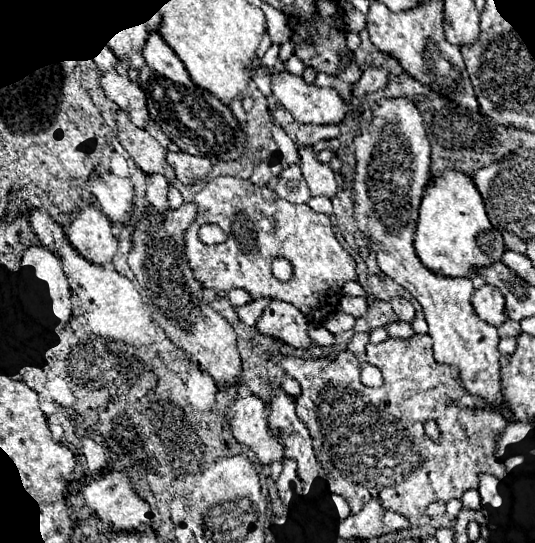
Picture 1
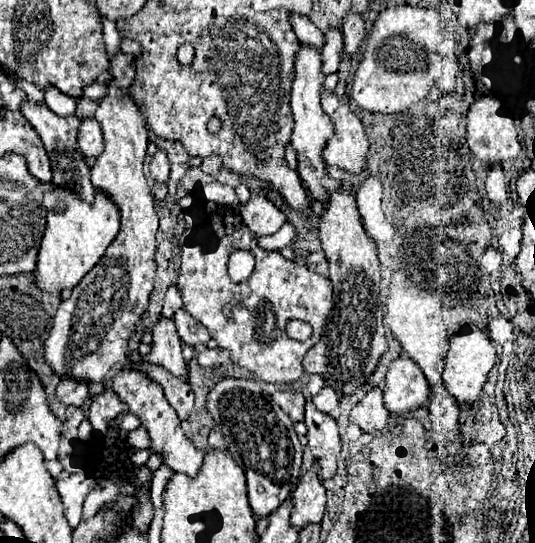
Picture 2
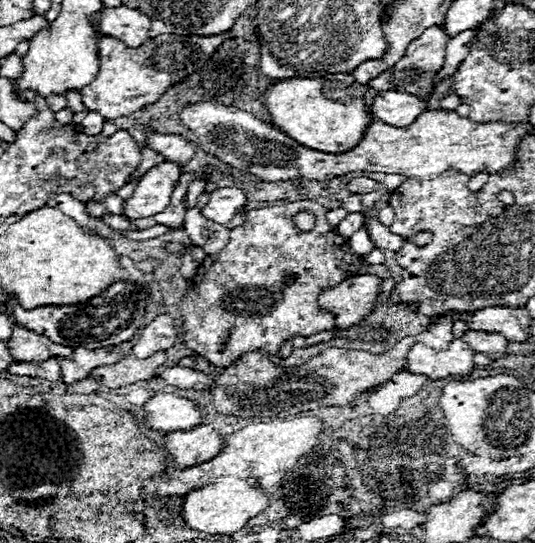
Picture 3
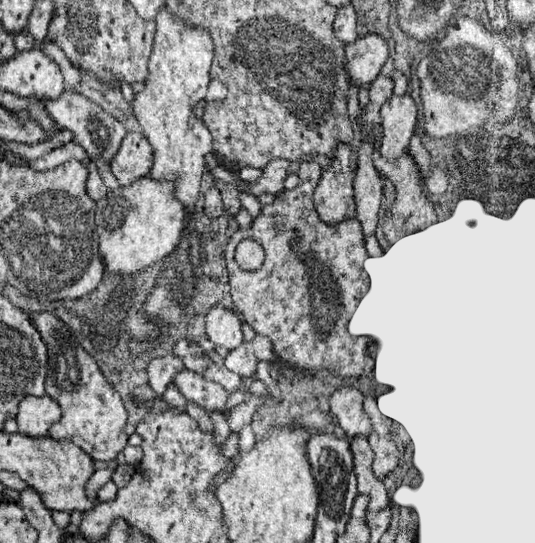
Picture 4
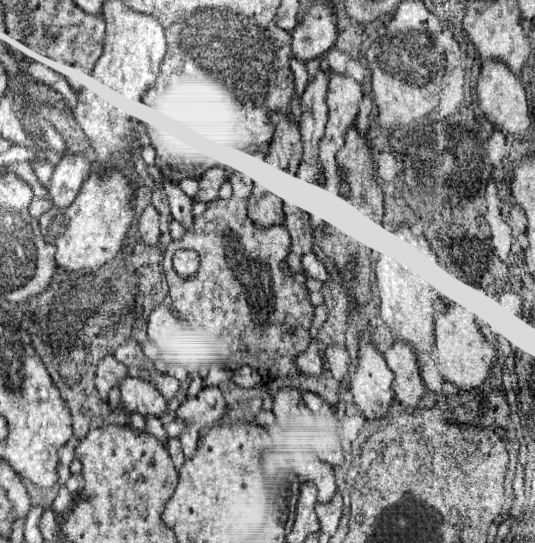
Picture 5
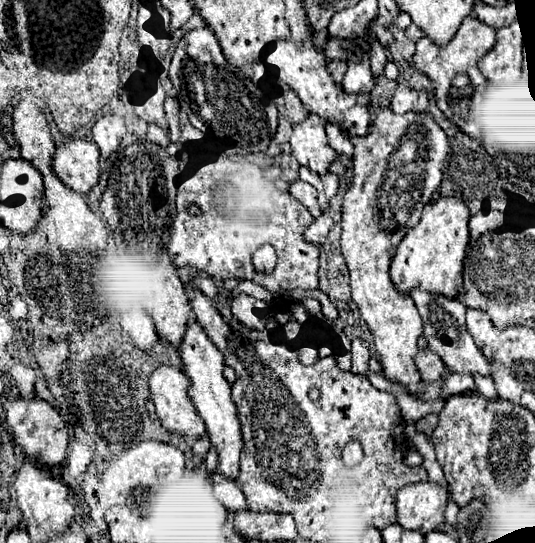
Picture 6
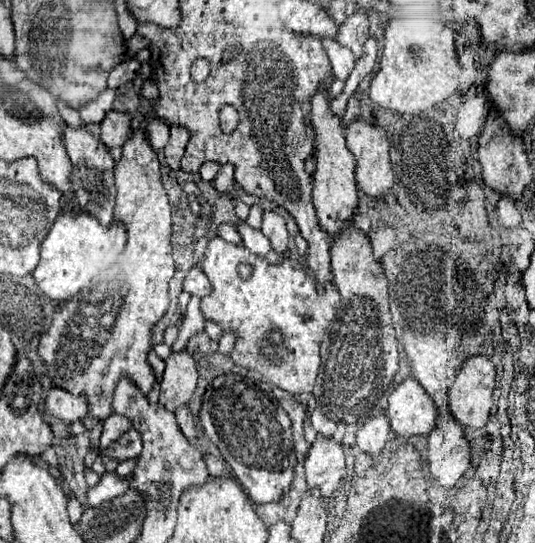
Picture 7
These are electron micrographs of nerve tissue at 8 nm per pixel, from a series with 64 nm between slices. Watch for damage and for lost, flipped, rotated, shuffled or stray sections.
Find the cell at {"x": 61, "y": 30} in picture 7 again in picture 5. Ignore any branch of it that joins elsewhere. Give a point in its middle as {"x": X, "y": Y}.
{"x": 42, "y": 21}

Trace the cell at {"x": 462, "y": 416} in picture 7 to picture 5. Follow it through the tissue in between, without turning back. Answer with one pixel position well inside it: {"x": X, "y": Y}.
{"x": 463, "y": 358}

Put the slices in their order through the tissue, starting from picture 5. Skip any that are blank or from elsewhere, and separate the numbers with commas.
5, 4, 3, 1, 2, 6, 7

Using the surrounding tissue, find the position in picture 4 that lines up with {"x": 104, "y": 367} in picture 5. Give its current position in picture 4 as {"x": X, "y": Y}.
{"x": 158, "y": 356}

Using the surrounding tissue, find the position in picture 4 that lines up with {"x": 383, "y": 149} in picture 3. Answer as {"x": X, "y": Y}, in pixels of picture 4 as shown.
{"x": 177, "y": 174}

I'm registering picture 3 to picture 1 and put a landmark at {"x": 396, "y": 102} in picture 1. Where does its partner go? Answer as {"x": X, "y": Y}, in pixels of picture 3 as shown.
{"x": 174, "y": 112}

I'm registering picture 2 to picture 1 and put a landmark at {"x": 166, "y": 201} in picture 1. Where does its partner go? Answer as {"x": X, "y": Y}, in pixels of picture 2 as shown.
{"x": 326, "y": 379}

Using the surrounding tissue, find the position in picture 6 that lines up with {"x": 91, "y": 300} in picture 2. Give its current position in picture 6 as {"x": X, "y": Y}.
{"x": 404, "y": 204}

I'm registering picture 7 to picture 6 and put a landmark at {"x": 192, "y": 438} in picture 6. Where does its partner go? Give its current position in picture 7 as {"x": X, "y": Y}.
{"x": 357, "y": 111}

